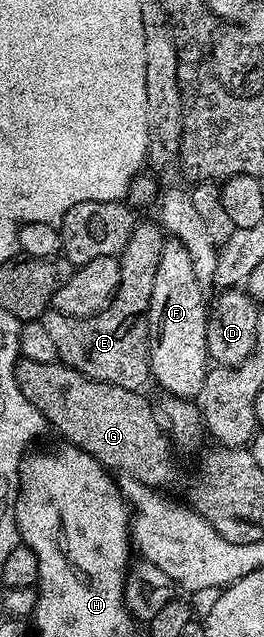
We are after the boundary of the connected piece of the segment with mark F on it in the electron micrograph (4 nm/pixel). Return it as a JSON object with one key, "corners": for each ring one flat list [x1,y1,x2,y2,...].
{"corners":[[166,241,155,273,155,289,151,289,149,306,149,374,152,382,165,390,166,396,175,399,196,400,203,389,203,381,211,370,207,349,206,292,191,269,187,249,176,241]]}

